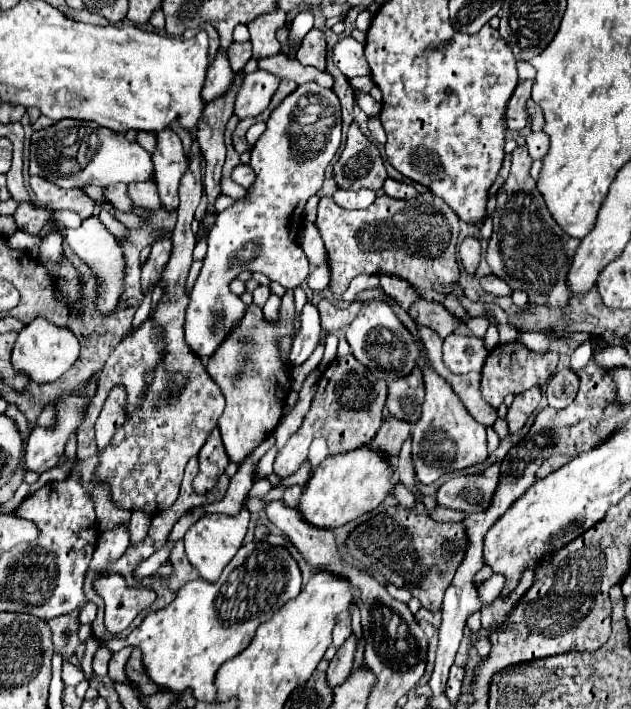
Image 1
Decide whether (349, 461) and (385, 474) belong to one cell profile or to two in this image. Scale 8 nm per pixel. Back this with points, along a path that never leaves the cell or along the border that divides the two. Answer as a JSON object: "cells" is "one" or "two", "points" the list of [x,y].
{"cells":"one","points":[[367,467]]}

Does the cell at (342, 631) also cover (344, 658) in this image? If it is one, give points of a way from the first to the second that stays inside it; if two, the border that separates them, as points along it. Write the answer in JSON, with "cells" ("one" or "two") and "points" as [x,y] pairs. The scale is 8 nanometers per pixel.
{"cells":"two","points":[[337,649],[339,649],[339,647],[342,647],[345,644],[345,641],[349,639],[349,637],[352,634]]}

